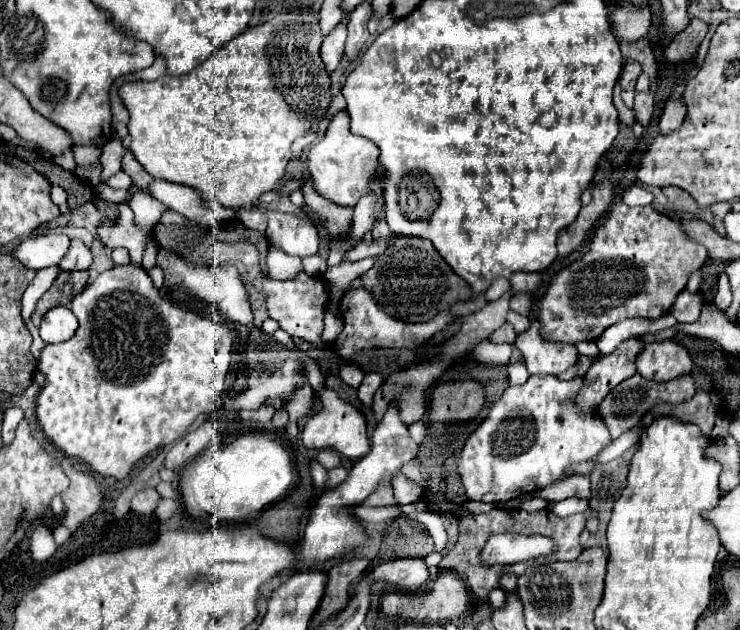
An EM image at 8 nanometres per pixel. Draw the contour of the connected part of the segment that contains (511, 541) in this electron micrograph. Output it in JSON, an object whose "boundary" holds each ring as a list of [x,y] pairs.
{"boundary":[[[497,533],[489,537],[489,541],[483,545],[479,555],[487,567],[493,567],[493,565],[509,567],[515,563],[547,557],[553,551],[555,551],[555,543],[547,535]]]}

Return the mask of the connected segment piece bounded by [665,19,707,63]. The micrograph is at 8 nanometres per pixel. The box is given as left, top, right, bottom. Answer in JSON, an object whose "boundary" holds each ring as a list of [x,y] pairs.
{"boundary":[[[691,19],[689,25],[679,35],[675,35],[669,47],[665,49],[667,61],[671,63],[687,61],[697,51],[705,35],[707,35],[707,23],[703,19]]]}

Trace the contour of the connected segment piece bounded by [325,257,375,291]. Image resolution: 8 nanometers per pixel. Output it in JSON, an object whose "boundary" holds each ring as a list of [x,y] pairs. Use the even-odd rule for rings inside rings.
{"boundary":[[[371,257],[371,259],[361,259],[361,261],[357,261],[357,263],[339,263],[339,265],[327,269],[325,279],[333,281],[339,289],[345,291],[347,285],[349,285],[353,279],[361,277],[365,271],[369,271],[369,269],[373,267],[373,263],[375,263],[375,257]]]}

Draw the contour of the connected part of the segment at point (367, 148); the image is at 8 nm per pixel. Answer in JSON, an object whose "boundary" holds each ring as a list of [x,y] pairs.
{"boundary":[[[339,111],[331,119],[325,137],[311,147],[305,159],[305,167],[307,167],[305,179],[311,181],[317,193],[327,201],[339,207],[355,209],[359,199],[367,193],[369,183],[373,183],[379,177],[377,157],[379,157],[379,147],[375,147],[375,143],[371,143],[369,139],[359,139],[357,135],[351,135],[349,115],[345,111]]]}

